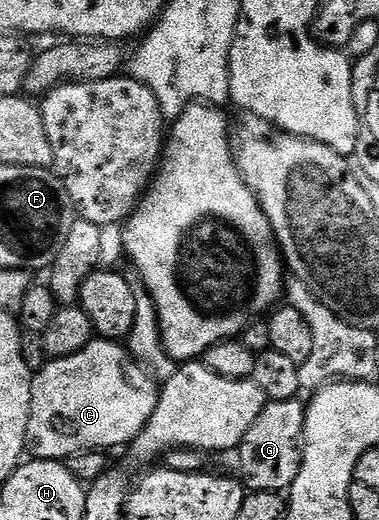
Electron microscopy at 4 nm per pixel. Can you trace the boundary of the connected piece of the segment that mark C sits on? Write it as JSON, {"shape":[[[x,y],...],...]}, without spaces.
{"shape":[[[93,339],[79,354],[50,359],[33,373],[31,410],[27,422],[25,447],[30,457],[39,460],[68,461],[80,452],[96,452],[132,445],[155,414],[159,384],[142,365],[129,355],[128,347],[115,340]]]}

